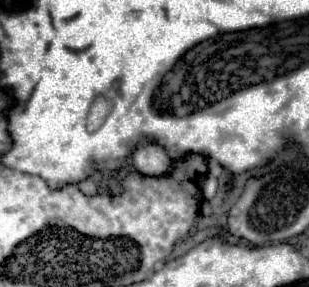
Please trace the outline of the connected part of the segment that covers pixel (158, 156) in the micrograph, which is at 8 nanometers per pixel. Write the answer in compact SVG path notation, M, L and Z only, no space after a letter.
M145 143L133 153L133 167L143 175L161 175L169 167L169 157L163 147Z

